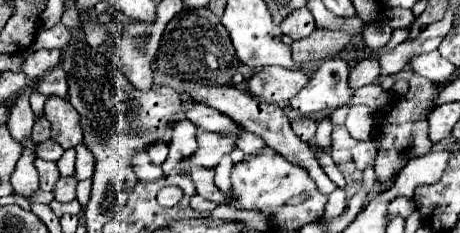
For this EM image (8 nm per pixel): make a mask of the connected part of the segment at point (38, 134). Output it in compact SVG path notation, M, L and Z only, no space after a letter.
M40 117L40 119L36 119L36 125L34 125L32 133L30 133L30 141L34 145L38 145L38 143L42 143L46 139L50 139L50 125L48 125L48 121L44 117Z

